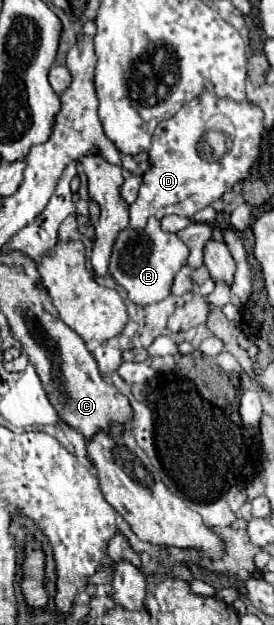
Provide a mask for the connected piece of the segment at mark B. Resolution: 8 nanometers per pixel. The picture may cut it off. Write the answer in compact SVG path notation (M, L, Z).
M149 218L147 226L143 230L125 228L119 232L113 252L111 252L111 264L109 274L117 280L119 286L123 286L135 304L155 304L169 296L171 284L175 274L187 264L189 248L183 244L183 240L177 234L163 232L157 218Z

